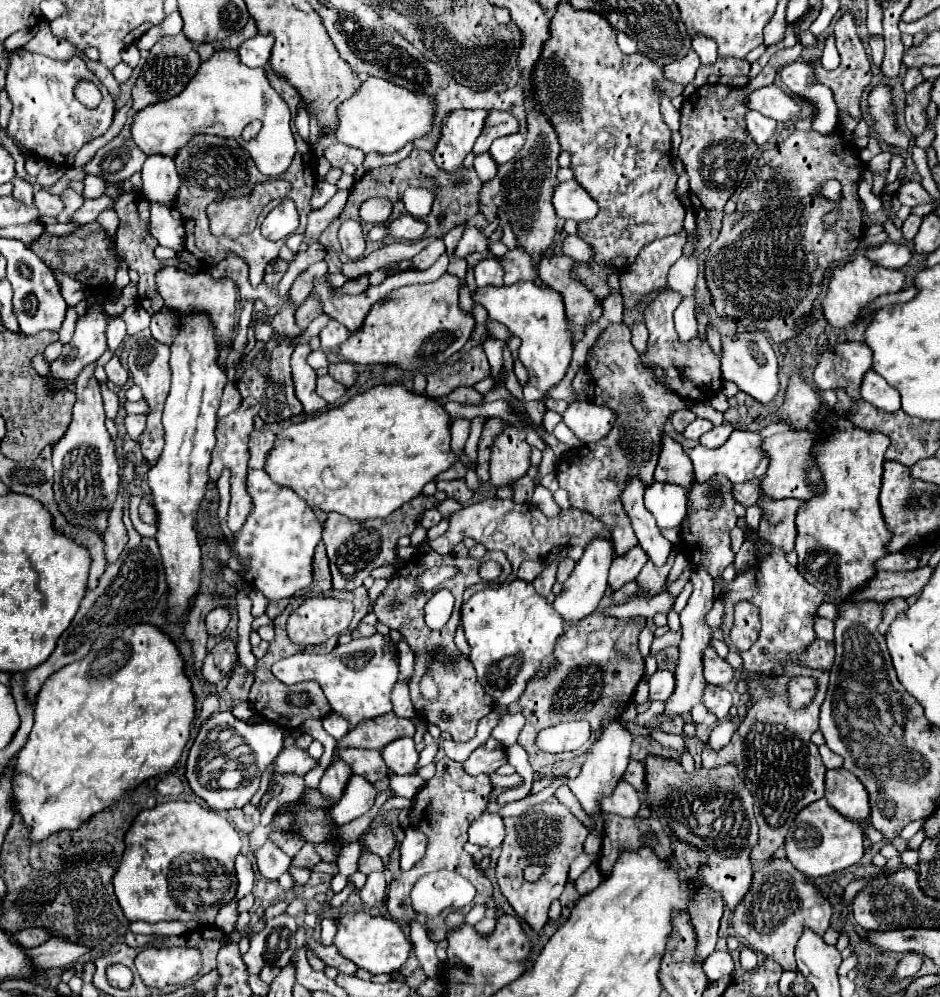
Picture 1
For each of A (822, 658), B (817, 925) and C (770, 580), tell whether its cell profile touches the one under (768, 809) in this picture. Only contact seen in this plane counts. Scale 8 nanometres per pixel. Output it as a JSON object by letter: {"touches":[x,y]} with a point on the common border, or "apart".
{"A":{"touches":[815,669]},"B":{"touches":[764,861]},"C":{"touches":[753,673]}}

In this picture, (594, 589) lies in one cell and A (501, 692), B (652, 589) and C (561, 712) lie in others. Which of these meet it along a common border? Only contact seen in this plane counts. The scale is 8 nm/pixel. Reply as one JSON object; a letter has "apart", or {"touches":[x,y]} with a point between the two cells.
{"A":{"touches":[559,613]},"B":"apart","C":{"touches":[581,618]}}

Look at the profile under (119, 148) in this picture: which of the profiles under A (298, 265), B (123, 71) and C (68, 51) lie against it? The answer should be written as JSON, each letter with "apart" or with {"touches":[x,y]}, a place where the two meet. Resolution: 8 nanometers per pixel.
{"A":"apart","B":"apart","C":"apart"}

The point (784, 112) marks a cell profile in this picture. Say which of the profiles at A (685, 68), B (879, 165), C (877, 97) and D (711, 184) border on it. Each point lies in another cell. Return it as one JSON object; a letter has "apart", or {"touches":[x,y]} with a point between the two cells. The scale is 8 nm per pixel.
{"A":"apart","B":"apart","C":"apart","D":{"touches":[751,92]}}

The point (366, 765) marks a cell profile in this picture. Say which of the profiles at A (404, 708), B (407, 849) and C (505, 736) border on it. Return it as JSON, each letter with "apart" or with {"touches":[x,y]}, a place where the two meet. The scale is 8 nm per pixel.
{"A":"apart","B":"apart","C":"apart"}

